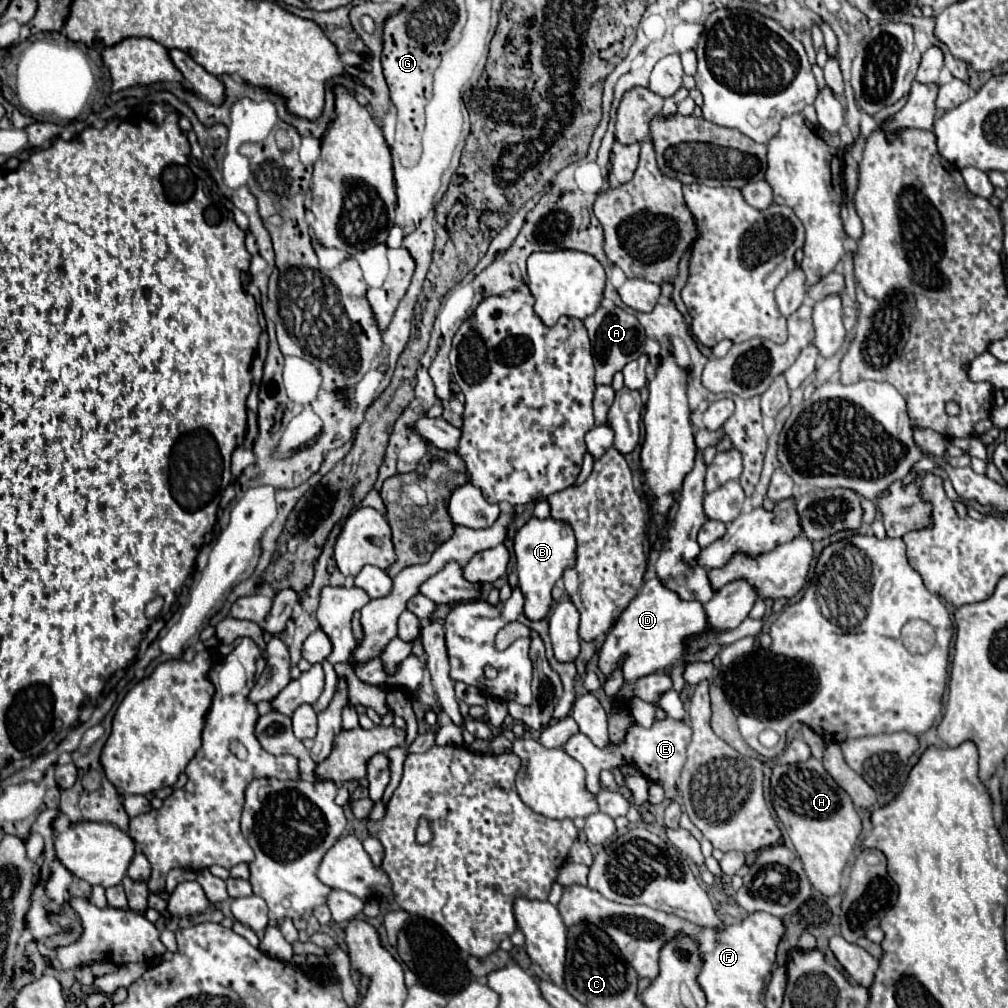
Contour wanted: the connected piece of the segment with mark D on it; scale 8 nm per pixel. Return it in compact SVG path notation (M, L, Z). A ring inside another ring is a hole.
M658 579L644 583L640 593L624 607L618 615L614 627L606 633L606 641L600 649L600 671L610 677L618 659L624 657L622 675L624 681L636 681L644 675L668 669L684 655L684 639L708 631L708 621L702 603L698 601L680 601L676 593L668 591Z

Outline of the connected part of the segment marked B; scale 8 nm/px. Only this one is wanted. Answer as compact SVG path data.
M530 517L526 525L518 529L514 537L514 553L516 553L520 589L526 597L524 613L528 619L538 621L542 617L548 617L550 605L552 605L550 591L554 583L562 577L564 569L574 565L574 549L576 549L574 531L570 531L568 523L558 523L558 519Z

